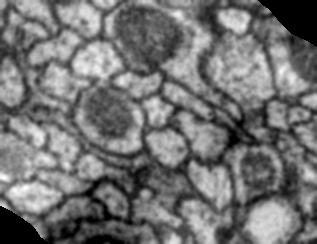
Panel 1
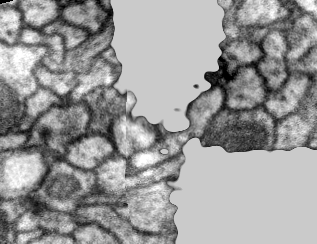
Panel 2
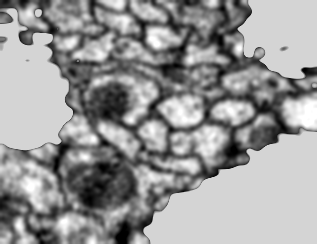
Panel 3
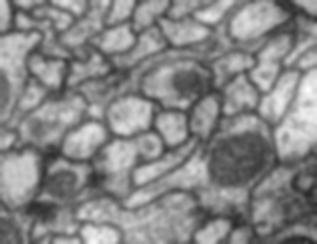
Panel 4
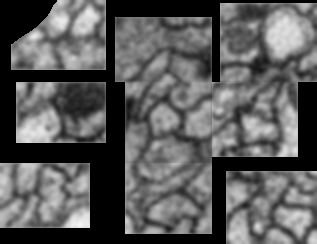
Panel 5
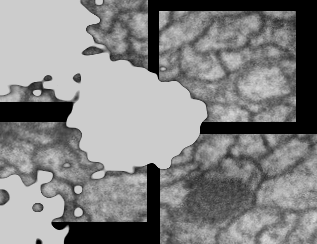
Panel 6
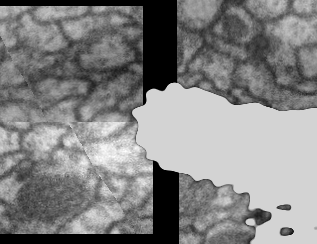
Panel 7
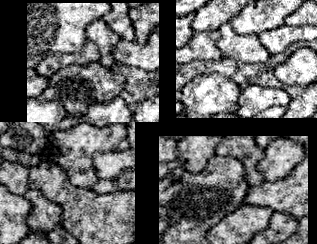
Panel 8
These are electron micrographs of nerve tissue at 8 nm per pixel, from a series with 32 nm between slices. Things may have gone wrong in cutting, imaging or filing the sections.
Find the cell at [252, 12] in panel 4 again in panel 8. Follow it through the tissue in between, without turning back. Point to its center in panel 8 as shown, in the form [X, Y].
[303, 69]

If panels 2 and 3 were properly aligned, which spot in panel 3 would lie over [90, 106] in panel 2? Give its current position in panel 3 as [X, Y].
[217, 77]

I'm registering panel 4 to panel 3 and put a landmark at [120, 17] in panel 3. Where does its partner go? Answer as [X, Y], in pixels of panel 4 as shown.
[146, 6]

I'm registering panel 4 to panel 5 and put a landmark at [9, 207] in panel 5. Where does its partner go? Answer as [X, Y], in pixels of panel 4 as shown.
[315, 60]

